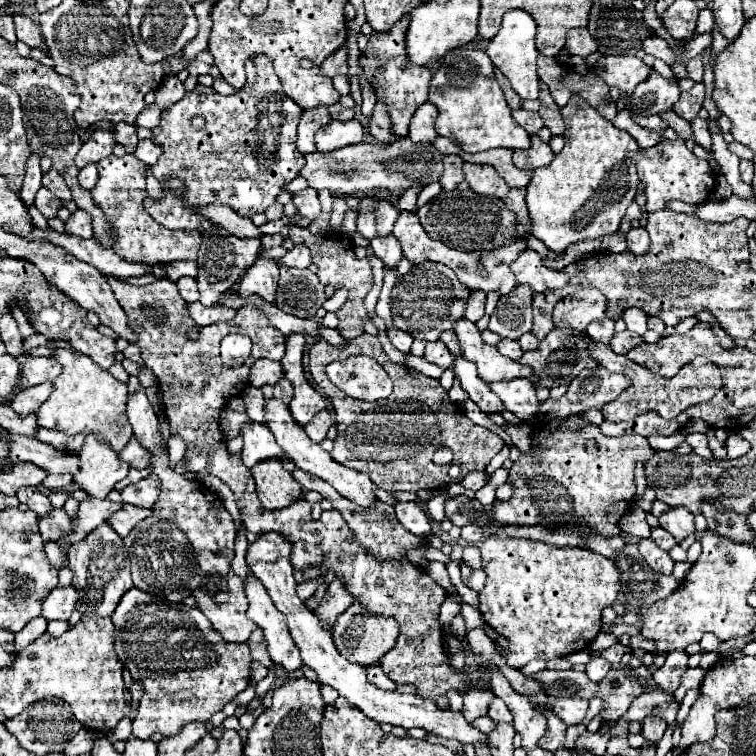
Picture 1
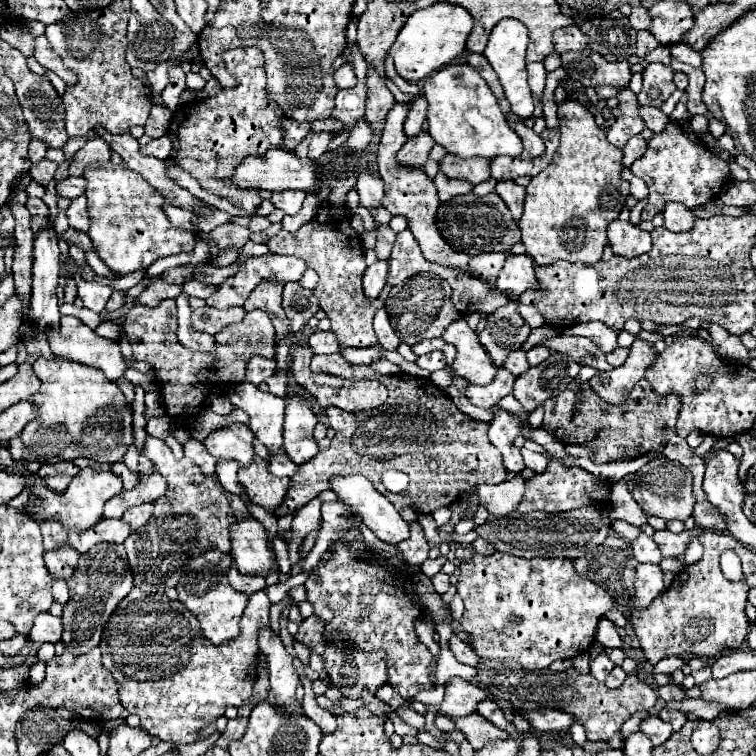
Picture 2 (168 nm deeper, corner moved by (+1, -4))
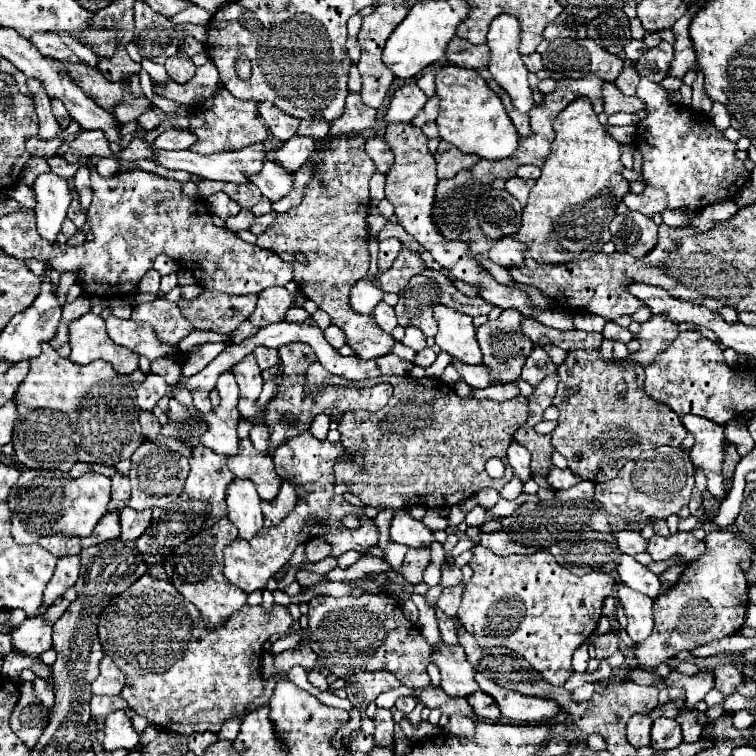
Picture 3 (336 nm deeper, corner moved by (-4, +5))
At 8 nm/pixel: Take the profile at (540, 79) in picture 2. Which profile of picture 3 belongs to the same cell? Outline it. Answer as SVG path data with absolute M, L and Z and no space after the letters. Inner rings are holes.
M533 52L533 54L529 54L529 56L523 56L523 62L525 62L525 66L529 68L529 72L533 72L533 74L537 74L539 70L545 68L545 66L543 66L543 58L541 58L539 52Z

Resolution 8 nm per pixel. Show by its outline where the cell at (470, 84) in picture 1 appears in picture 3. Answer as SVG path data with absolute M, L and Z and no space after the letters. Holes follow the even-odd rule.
M445 64L435 76L435 94L441 100L437 116L439 136L459 148L461 152L477 154L487 160L507 158L519 146L519 132L509 122L509 116L501 104L501 98L487 86L477 70L463 68L457 64Z

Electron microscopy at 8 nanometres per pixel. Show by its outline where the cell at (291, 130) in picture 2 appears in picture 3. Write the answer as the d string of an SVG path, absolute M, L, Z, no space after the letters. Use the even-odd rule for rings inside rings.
M259 102L259 114L265 122L265 126L271 130L271 134L279 140L289 140L291 136L297 134L297 128L301 124L299 118L295 116L287 116L283 114L277 106L273 106L271 102Z

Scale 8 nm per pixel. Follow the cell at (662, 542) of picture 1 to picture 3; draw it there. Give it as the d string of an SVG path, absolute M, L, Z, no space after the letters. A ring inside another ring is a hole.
M635 530L615 532L615 538L617 538L617 544L619 544L619 550L629 554L629 556L635 556L635 554L647 550L647 540Z

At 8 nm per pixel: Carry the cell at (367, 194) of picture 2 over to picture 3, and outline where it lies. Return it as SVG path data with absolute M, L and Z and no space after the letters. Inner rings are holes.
M377 136L369 138L367 144L365 144L365 152L367 152L369 158L375 162L377 170L379 170L381 174L387 174L389 168L393 166L393 154L391 154L391 150L387 148L387 144L385 144L383 138L377 138Z

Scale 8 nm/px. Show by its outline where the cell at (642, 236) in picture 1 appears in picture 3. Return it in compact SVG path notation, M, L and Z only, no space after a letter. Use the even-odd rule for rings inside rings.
M639 212L617 214L611 222L611 232L617 252L629 252L635 258L647 254L657 242L657 224Z

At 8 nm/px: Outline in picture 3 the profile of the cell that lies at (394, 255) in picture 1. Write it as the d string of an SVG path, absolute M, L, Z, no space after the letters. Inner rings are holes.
M381 272L367 274L351 288L351 308L359 310L361 314L371 314L375 306L383 300L383 290L373 282Z

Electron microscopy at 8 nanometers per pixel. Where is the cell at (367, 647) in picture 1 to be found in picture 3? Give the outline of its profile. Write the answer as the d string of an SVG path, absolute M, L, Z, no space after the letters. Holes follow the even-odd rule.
M361 670L357 674L351 674L345 678L347 680L347 698L355 708L361 708L361 714L365 714L365 708L371 700L375 700L381 692L387 692L391 688L401 686L401 682L391 674L389 670L377 670L377 672L367 672Z

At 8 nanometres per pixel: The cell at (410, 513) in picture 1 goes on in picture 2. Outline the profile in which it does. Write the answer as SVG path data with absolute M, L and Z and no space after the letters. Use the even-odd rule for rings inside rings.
M420 523L410 525L410 539L398 543L398 551L408 565L422 565L428 559L428 543L424 539Z

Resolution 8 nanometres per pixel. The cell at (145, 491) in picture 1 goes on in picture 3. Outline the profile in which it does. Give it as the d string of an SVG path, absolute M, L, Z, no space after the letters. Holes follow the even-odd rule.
M123 508L121 510L121 538L123 540L135 540L143 534L143 530L151 522L151 510L133 510Z

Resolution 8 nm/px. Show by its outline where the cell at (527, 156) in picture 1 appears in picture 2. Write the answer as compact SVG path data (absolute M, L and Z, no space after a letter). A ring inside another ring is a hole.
M512 121L510 127L516 131L516 135L522 139L524 143L524 149L522 149L522 154L519 156L521 159L532 159L536 155L542 155L544 151L544 145L542 145L542 139L532 131L528 129L524 123L520 121Z

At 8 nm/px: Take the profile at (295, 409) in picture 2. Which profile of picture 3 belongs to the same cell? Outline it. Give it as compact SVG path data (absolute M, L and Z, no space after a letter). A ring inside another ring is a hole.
M303 430L299 436L289 438L277 450L273 452L275 470L283 480L291 480L299 492L299 502L291 510L291 514L277 526L265 528L265 532L255 534L251 540L243 542L245 548L237 548L237 540L231 542L225 550L225 578L245 590L247 594L253 590L265 590L267 580L279 572L285 562L291 558L295 546L299 542L311 540L311 538L325 538L333 550L331 556L341 556L347 550L357 550L359 554L365 554L369 546L377 544L377 528L373 522L361 512L361 508L351 506L343 496L333 494L333 464L339 456L343 456L345 450L341 444L331 444L327 440L317 440L309 430ZM347 514L353 514L359 518L359 526L349 530L343 524L343 518Z

